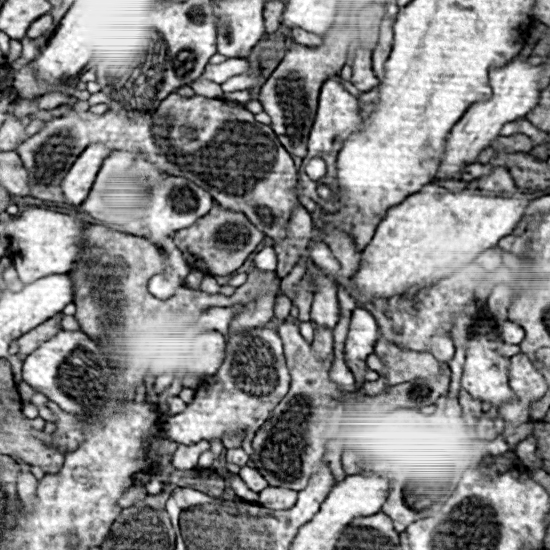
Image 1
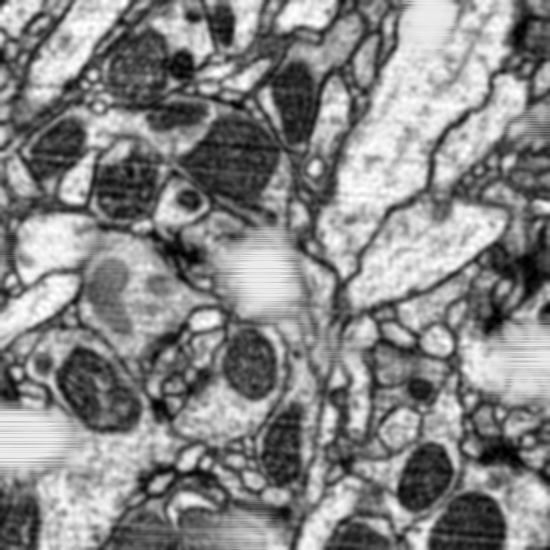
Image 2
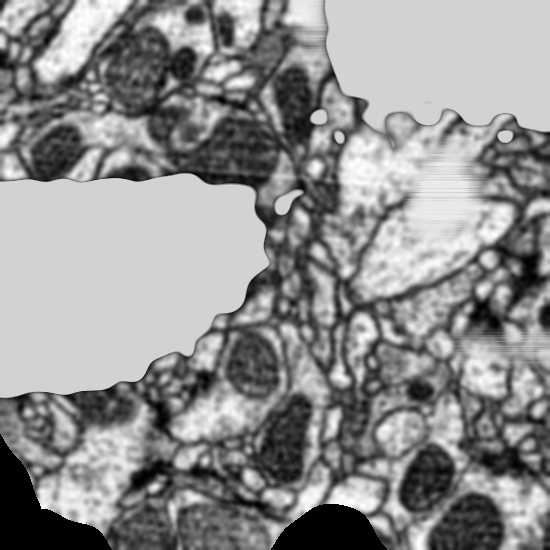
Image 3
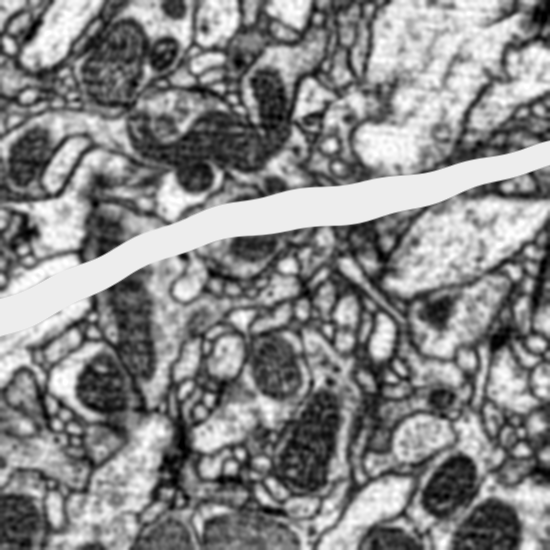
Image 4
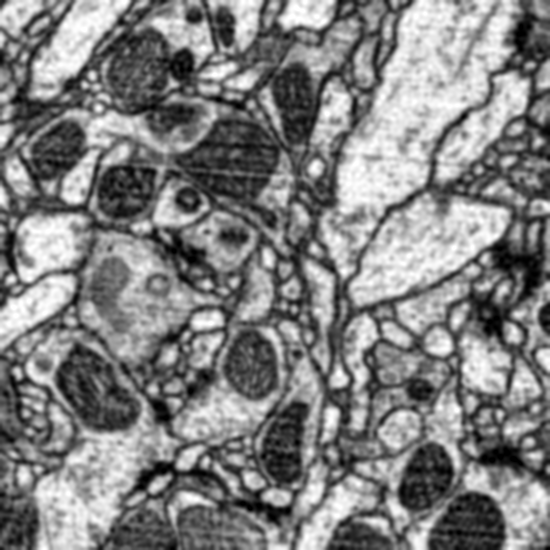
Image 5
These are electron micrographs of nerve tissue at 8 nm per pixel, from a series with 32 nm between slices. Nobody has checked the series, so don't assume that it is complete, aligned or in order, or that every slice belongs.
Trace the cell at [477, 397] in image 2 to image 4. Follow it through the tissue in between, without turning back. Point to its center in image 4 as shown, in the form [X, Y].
[494, 420]

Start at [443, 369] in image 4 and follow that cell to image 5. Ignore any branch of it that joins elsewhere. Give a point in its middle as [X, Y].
[394, 367]

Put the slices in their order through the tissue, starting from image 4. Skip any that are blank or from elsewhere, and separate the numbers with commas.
4, 1, 3, 5, 2

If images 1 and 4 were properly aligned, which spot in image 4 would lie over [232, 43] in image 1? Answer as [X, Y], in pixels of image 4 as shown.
[209, 35]

